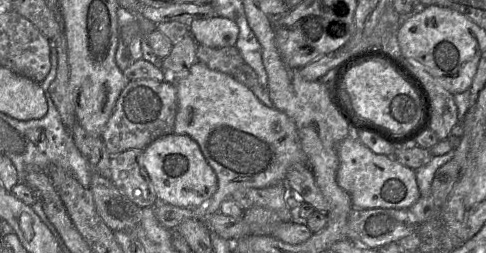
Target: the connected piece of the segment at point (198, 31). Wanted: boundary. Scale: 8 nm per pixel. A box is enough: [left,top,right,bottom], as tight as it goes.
[187,16,239,48]

